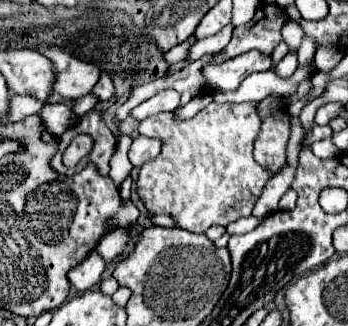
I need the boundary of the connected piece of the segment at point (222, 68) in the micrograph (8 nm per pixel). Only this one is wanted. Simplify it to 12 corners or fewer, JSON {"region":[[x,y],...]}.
{"region":[[247,51],[207,63],[211,89],[235,91],[249,73],[271,69],[271,57]]}

